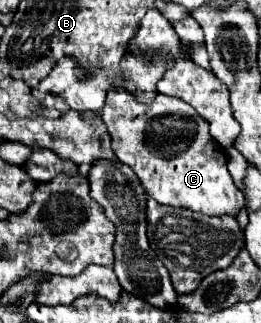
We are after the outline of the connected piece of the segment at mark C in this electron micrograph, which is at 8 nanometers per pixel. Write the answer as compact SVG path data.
M110 88L106 94L106 104L102 108L102 120L112 136L118 160L128 164L136 172L146 194L156 202L176 208L188 208L208 216L238 216L238 212L244 208L244 194L236 188L226 168L226 150L222 150L218 142L214 142L208 132L208 122L190 104L166 94L158 94L152 104L142 104L126 88Z

